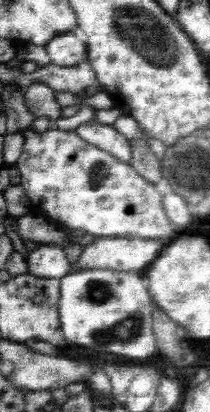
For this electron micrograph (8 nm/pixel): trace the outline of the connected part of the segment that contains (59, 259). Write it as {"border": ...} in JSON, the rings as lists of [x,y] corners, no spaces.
{"border":[[[38,245],[25,258],[29,272],[39,278],[63,278],[72,269],[63,249],[57,245]]]}

